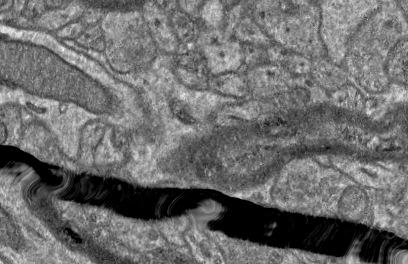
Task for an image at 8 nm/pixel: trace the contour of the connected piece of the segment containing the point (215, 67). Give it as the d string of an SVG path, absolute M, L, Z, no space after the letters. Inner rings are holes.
M231 39L223 44L208 44L198 48L206 61L209 76L243 70L242 43Z

